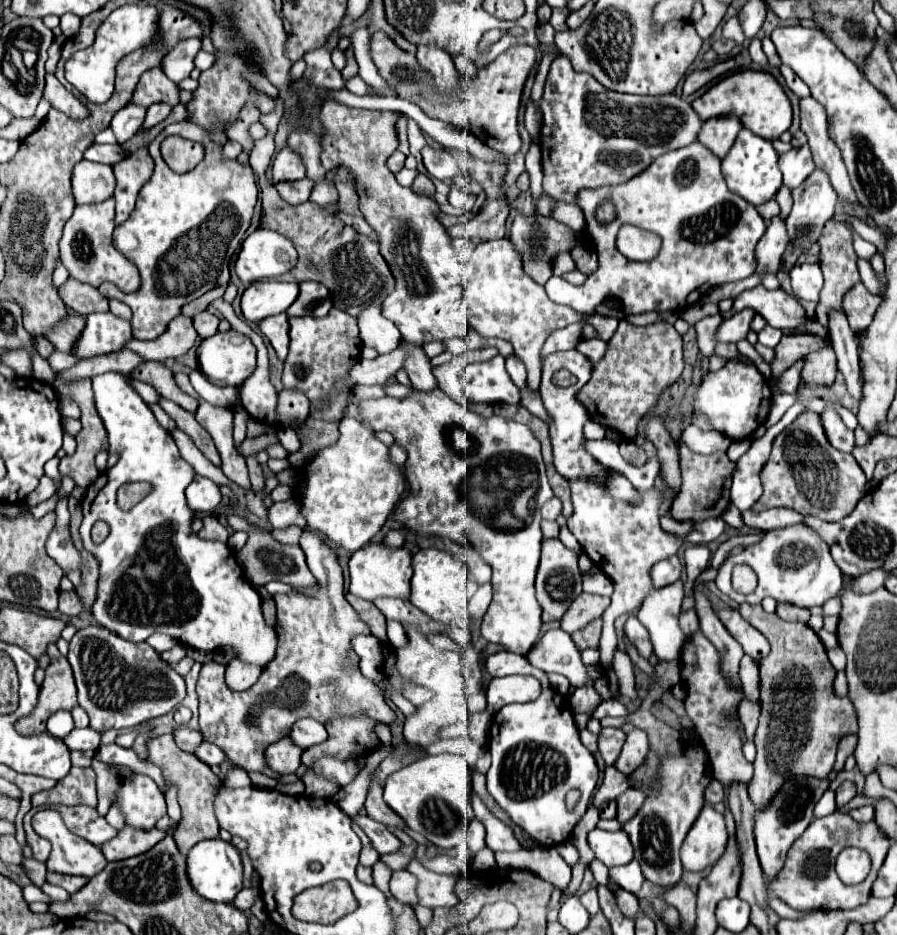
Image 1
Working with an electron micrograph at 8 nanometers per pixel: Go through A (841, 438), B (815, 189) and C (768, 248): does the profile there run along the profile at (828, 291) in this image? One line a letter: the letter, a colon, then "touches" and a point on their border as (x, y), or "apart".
A: apart
B: touches (822, 230)
C: apart

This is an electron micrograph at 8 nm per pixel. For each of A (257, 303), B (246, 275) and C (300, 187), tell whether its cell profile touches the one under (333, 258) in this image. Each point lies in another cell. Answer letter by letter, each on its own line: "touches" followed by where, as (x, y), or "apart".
A: touches (288, 281)
B: touches (288, 239)
C: touches (284, 199)

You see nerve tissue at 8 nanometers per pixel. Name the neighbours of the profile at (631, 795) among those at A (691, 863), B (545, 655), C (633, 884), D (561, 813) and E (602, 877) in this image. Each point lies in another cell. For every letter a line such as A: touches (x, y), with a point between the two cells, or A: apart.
A: apart
B: apart
C: apart
D: apart
E: apart

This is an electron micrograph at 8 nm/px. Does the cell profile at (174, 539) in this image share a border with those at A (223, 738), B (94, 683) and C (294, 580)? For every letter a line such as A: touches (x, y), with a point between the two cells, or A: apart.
A: touches (275, 647)
B: touches (120, 635)
C: touches (243, 571)

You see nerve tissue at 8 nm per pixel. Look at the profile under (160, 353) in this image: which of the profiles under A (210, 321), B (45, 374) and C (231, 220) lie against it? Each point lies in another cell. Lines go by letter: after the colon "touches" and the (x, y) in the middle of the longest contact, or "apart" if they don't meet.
A: touches (194, 329)
B: apart
C: touches (159, 335)

